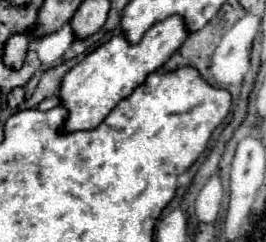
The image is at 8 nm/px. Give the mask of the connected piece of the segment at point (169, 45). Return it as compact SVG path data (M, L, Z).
M170 16L154 24L138 44L128 44L122 34L116 34L110 42L98 46L80 64L76 64L60 82L58 96L60 104L68 110L68 116L64 118L58 132L70 134L80 130L94 130L120 100L130 96L136 86L140 86L152 72L160 70L168 62L168 58L186 40L186 36L188 32L182 18Z

